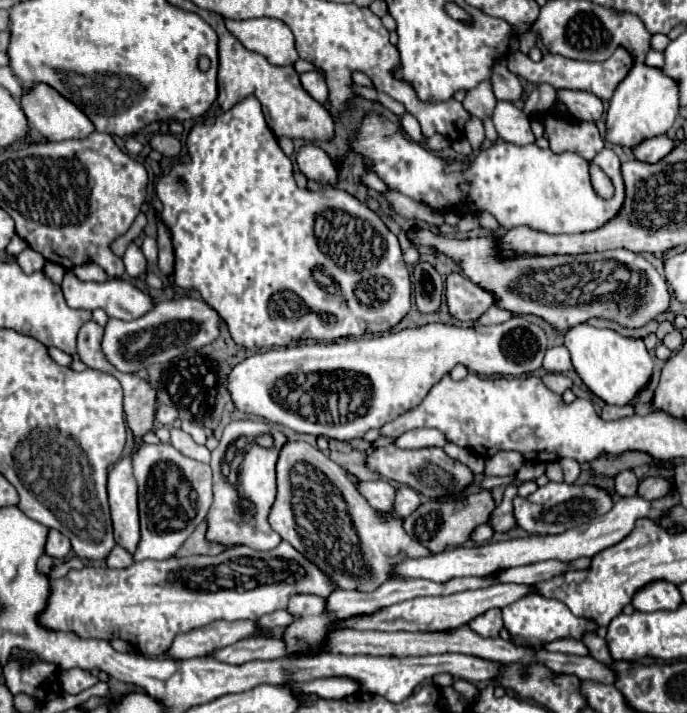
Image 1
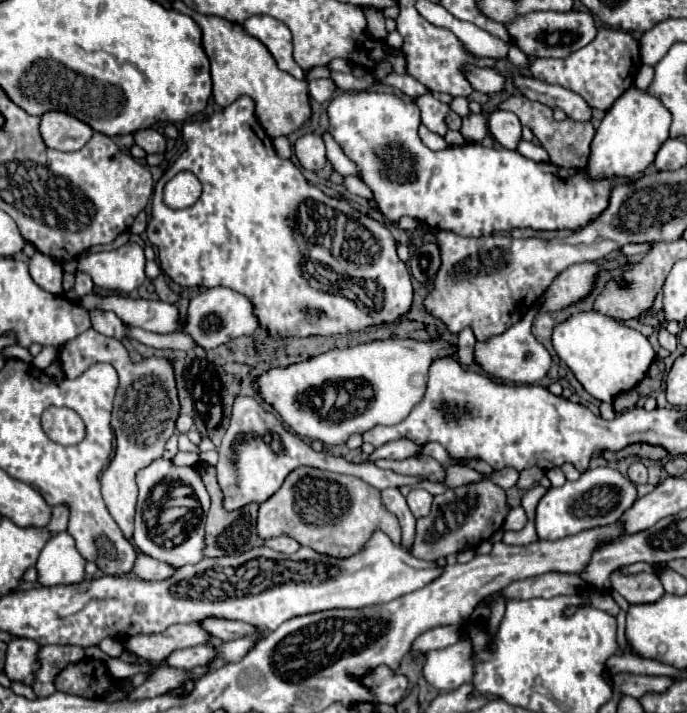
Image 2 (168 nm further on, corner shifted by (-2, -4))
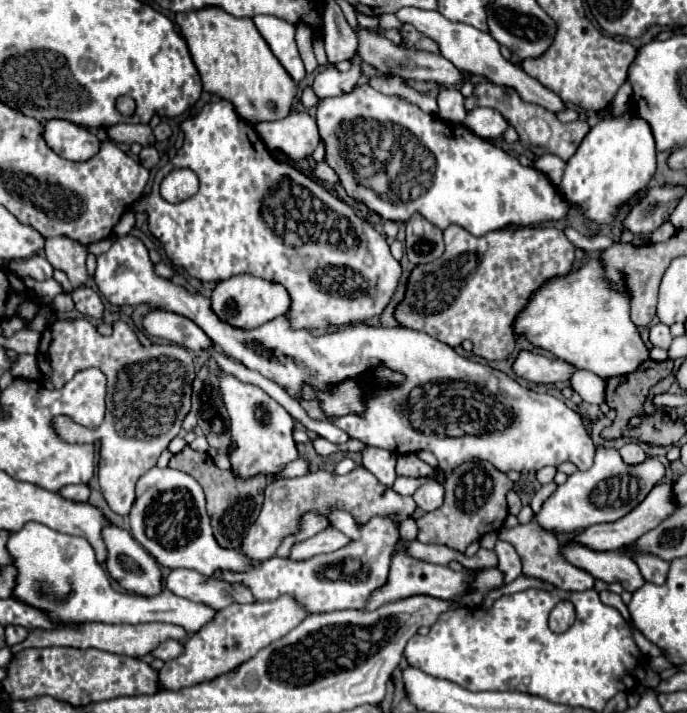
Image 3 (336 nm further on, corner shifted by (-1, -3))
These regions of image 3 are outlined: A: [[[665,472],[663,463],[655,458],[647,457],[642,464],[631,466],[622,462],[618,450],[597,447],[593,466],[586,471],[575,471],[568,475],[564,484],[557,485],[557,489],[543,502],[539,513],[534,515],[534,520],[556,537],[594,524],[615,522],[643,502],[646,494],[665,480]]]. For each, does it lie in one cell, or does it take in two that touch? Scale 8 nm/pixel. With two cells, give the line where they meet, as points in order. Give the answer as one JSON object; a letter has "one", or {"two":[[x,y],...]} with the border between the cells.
{"A":"one"}

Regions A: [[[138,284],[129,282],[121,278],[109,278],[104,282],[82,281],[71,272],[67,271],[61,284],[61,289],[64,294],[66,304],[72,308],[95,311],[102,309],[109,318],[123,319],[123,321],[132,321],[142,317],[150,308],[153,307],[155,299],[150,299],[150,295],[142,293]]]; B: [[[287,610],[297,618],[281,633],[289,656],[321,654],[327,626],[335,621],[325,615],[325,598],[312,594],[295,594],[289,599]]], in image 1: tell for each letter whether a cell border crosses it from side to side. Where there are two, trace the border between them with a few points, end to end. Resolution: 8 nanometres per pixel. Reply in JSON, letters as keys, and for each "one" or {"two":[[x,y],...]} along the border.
{"A":"one","B":"one"}

